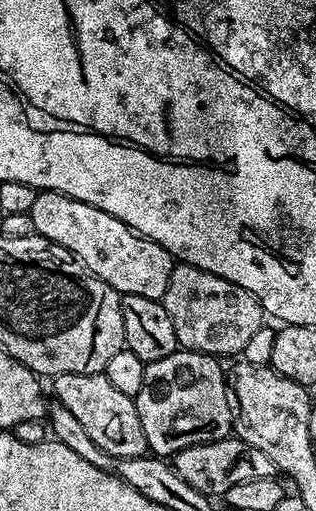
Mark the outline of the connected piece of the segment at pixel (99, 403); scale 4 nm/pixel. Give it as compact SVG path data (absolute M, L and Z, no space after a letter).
M106 373L101 374L56 374L54 397L64 405L78 423L88 432L97 448L110 454L113 459L141 457L148 453L145 432L137 416L135 400L125 396L109 384Z

